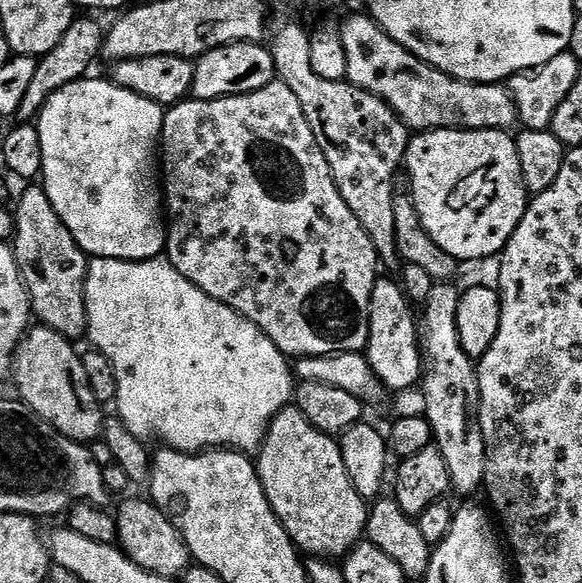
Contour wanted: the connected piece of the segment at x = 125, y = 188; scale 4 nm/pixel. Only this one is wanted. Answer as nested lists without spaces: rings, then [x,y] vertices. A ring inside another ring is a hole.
[[[83,78],[74,84],[61,88],[56,94],[52,94],[50,101],[44,105],[42,111],[36,117],[36,127],[40,134],[40,146],[42,147],[42,174],[41,183],[44,185],[48,198],[60,214],[64,226],[76,238],[76,242],[82,247],[87,257],[100,260],[157,260],[166,251],[167,221],[164,219],[164,192],[160,187],[160,141],[162,139],[163,105],[152,102],[140,94],[132,94],[132,90],[124,90],[116,86],[109,79],[90,80]]]

